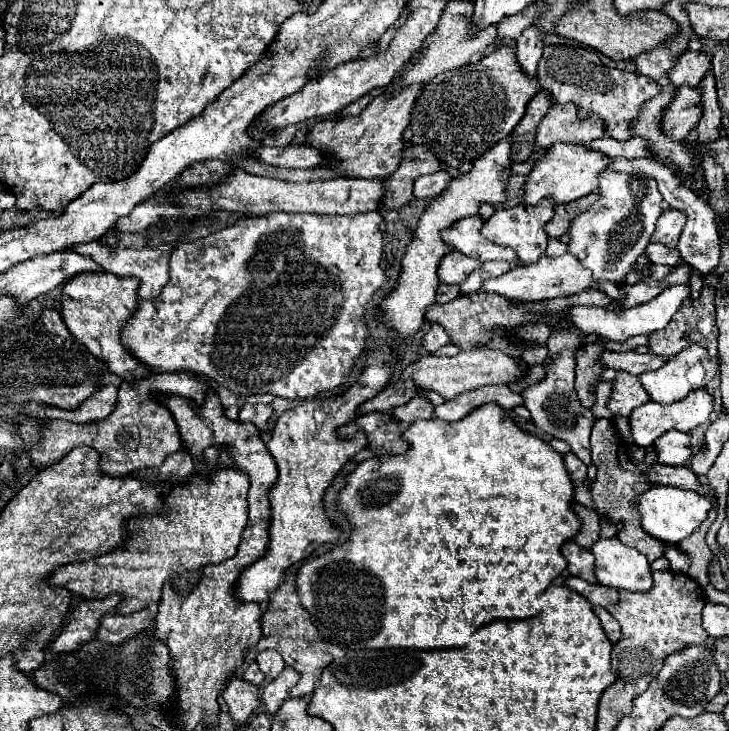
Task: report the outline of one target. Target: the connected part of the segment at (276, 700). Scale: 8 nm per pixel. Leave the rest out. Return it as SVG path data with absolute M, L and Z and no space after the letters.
M285 667L283 673L269 681L261 693L261 703L265 705L265 709L273 715L277 713L277 709L283 705L283 701L289 699L289 693L291 693L291 687L299 681L299 673L295 673L293 669Z

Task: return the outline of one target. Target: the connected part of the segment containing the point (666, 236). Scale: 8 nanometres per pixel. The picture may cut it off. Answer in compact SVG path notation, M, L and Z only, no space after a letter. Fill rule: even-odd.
M667 209L657 221L657 229L653 233L655 243L665 243L667 247L677 247L681 231L685 227L685 213L677 209Z

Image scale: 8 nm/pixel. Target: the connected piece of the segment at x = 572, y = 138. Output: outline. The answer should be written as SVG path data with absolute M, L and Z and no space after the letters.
M571 103L551 105L547 115L541 119L535 145L541 149L549 149L553 143L589 143L605 135L603 123L597 115L589 115L583 123L577 121L577 109Z

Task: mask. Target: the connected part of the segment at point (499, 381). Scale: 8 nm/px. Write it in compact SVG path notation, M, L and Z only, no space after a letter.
M471 349L471 351L461 351L455 357L433 357L433 355L421 357L403 369L401 381L411 379L417 387L431 389L445 399L453 399L461 393L467 393L467 391L483 387L483 385L509 385L511 381L519 379L521 375L523 373L519 371L517 359L505 355L503 351Z

